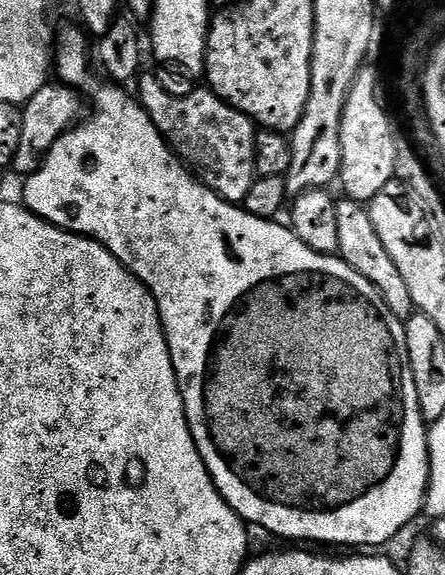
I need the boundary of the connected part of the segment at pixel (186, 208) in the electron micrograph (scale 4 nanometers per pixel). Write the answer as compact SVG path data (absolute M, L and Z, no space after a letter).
M69 28L62 34L61 45L55 48L55 72L61 75L58 77L62 84L78 90L90 87L89 96L97 113L90 120L82 119L63 133L55 146L51 146L40 168L24 181L24 207L48 224L64 228L66 232L76 232L78 236L88 236L90 240L98 240L153 295L165 328L171 362L175 366L177 385L195 446L219 494L241 515L246 525L258 524L271 535L282 536L285 540L314 540L317 544L385 544L395 539L417 515L422 515L425 494L429 490L429 434L409 365L405 324L395 318L391 310L387 310L387 302L383 302L379 290L347 266L340 255L311 250L293 233L292 227L277 224L281 222L276 219L255 218L244 207L228 204L222 196L216 196L196 179L162 138L145 109L132 95L129 97L125 93L124 87L109 82L93 84L93 76L89 73L91 44L89 48L85 41L86 33L77 28Z

